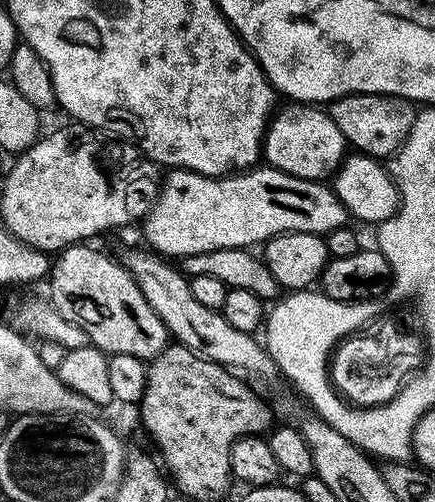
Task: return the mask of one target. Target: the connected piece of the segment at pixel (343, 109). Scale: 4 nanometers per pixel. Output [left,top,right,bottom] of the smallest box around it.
[329,94,417,160]

